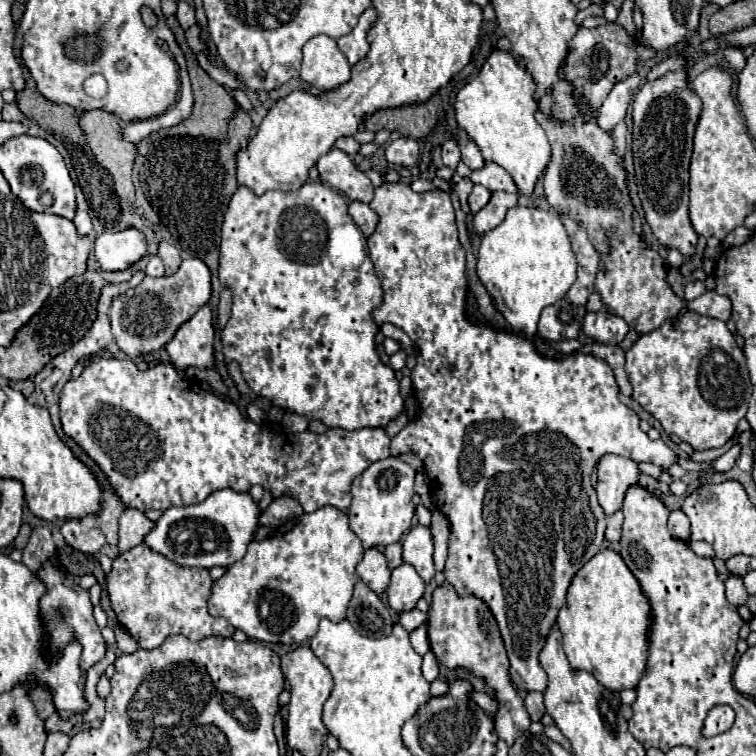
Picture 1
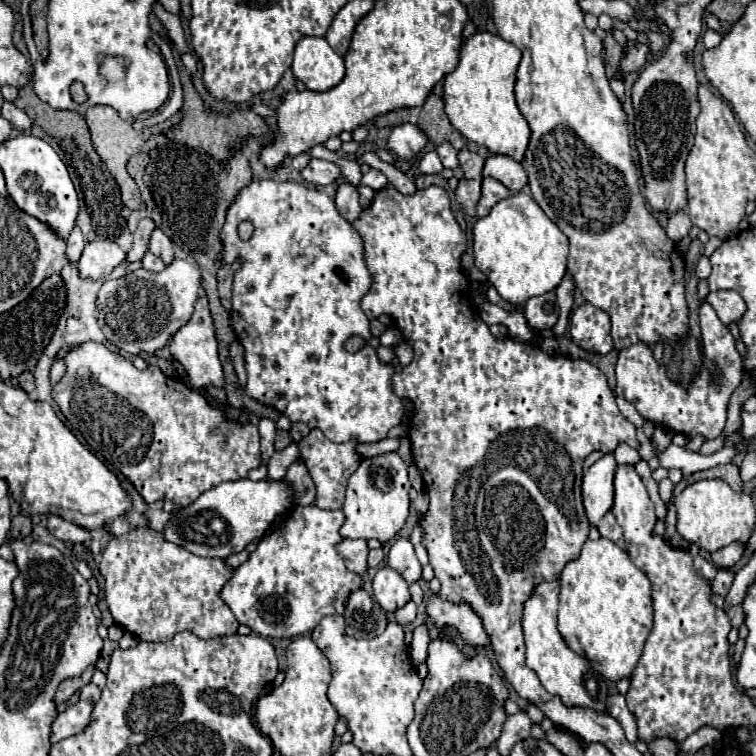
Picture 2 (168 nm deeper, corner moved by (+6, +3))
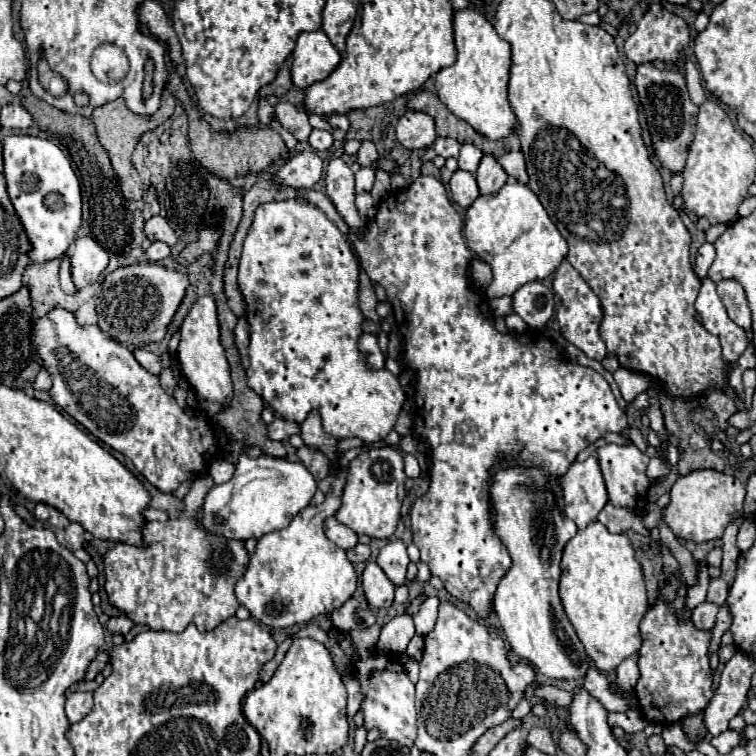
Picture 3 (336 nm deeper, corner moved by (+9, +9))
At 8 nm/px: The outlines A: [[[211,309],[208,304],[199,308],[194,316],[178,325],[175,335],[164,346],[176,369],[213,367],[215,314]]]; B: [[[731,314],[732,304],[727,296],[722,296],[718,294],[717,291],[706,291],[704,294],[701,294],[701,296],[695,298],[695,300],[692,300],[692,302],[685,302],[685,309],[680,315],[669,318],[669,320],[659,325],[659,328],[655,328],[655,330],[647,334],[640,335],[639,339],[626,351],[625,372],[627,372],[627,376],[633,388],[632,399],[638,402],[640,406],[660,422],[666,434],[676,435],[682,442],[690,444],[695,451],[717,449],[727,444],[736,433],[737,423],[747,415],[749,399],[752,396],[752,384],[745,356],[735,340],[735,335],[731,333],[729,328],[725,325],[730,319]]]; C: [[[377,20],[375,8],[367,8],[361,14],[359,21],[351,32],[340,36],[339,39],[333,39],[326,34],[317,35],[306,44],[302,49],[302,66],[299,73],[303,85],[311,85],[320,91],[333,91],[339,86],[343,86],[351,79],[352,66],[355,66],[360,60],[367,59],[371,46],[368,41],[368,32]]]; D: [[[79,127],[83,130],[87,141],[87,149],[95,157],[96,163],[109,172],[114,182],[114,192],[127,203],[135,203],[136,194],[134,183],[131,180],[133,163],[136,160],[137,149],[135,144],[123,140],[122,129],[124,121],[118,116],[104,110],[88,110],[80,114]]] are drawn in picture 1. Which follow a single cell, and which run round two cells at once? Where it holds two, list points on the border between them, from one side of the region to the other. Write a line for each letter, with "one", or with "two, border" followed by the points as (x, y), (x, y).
A: one
B: two, border (685, 308), (707, 317), (716, 317), (725, 323)
C: two, border (336, 39), (338, 49), (351, 66)
D: one

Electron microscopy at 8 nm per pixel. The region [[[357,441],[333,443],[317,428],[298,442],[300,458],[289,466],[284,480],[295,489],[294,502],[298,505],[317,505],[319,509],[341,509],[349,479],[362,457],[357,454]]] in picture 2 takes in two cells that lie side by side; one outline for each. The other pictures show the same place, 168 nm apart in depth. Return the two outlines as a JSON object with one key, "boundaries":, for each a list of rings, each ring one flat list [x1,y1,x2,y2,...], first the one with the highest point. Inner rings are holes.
{"boundaries":[[[317,428,311,429,310,433,298,442,300,459,304,460,305,466,307,466,316,486,314,505,317,505,319,509,334,510,342,508,349,479,357,470,357,466,362,459,357,454,357,446,357,441,333,443]],[[297,459,289,466,284,478,295,489,294,502,298,505,314,505,316,499,316,486,309,474,304,460]]]}

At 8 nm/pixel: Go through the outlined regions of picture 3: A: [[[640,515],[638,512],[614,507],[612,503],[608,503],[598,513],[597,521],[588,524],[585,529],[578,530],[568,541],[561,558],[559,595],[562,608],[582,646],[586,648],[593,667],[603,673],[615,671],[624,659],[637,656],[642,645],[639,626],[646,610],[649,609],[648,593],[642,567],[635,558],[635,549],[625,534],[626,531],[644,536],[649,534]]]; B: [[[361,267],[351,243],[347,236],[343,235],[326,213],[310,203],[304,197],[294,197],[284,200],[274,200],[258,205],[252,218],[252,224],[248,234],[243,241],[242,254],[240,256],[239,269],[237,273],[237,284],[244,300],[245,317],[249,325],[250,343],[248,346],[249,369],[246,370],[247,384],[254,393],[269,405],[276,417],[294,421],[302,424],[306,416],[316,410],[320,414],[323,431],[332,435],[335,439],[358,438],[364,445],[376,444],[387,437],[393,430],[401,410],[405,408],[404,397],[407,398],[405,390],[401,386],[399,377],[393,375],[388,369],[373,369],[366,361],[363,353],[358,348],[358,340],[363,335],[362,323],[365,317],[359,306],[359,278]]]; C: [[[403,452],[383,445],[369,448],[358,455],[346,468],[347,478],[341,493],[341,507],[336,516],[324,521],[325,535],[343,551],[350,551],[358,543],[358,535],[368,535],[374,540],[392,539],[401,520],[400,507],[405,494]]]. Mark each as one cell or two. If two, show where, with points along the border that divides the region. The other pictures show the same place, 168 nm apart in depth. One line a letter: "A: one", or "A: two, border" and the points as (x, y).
A: two, border (597, 521), (601, 522), (613, 533), (621, 532), (624, 534)
B: one
C: two, border (334, 517), (346, 525), (358, 534)

